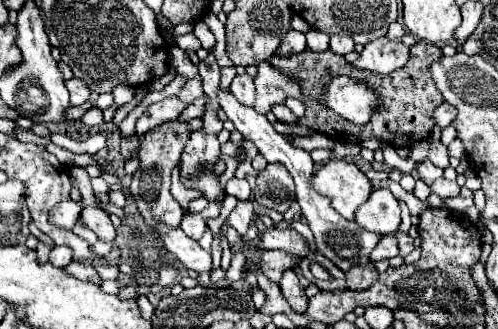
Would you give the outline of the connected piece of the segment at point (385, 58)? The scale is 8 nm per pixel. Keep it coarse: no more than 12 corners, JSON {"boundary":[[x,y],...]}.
{"boundary":[[387,37],[365,45],[353,67],[393,73],[409,59],[409,47]]}

